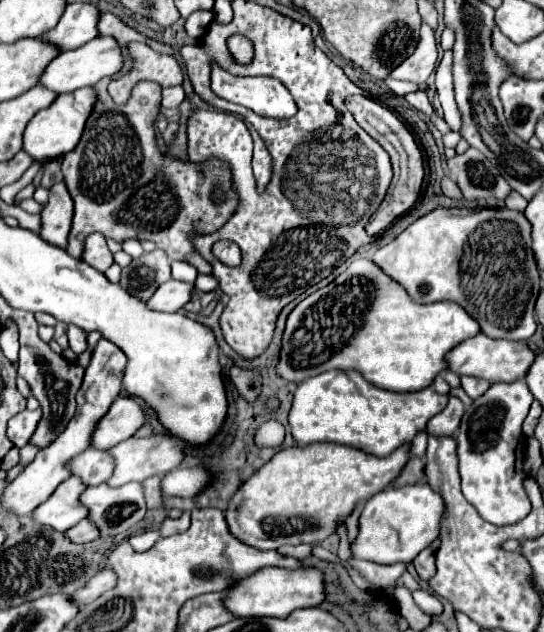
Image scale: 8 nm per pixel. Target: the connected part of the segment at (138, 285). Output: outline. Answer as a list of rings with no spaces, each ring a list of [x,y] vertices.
[[[154,249],[152,253],[144,253],[134,259],[128,267],[122,269],[120,287],[124,287],[130,295],[148,301],[154,291],[170,279],[170,259],[162,249]]]

